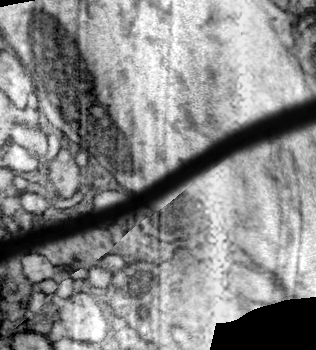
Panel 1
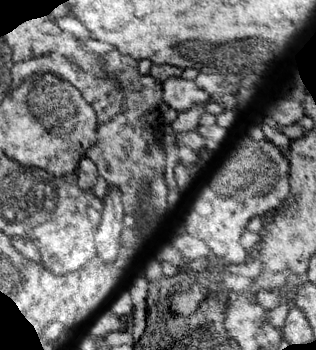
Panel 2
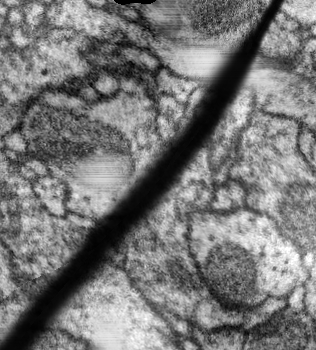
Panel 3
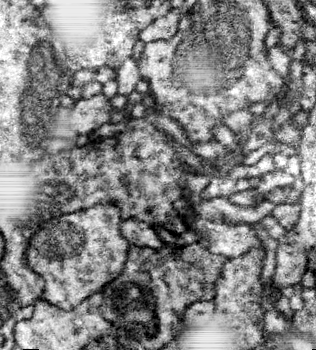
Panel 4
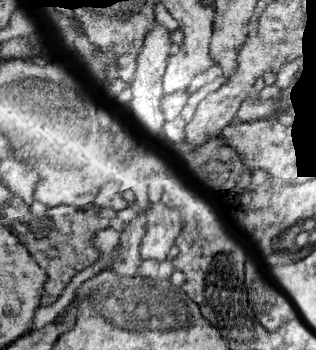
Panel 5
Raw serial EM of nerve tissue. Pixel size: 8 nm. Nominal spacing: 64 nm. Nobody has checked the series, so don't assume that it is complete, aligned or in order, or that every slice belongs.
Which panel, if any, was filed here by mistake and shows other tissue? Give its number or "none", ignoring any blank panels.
1

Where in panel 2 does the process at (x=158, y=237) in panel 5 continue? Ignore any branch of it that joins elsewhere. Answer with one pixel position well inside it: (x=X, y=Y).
(x=180, y=93)

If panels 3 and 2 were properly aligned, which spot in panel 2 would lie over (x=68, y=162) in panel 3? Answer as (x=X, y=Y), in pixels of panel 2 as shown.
(x=246, y=151)

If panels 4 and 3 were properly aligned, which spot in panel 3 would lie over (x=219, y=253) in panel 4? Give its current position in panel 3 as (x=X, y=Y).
(x=253, y=106)

